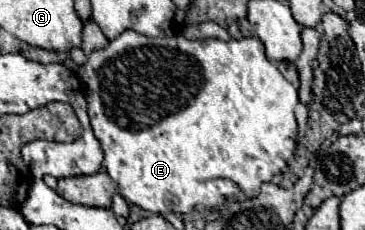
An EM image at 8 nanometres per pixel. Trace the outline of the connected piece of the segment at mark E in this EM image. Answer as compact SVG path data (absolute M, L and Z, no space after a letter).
M125 30L115 40L111 40L105 48L95 50L89 54L87 62L81 68L83 84L85 84L85 98L89 104L89 118L91 128L95 132L95 138L99 140L103 148L103 168L105 172L117 182L119 194L139 208L155 214L167 214L174 212L186 214L193 210L203 208L215 208L227 200L247 200L257 196L259 186L263 182L269 182L275 174L283 173L288 169L287 160L295 152L295 138L297 138L297 120L295 120L295 106L299 102L297 88L285 80L285 76L277 70L273 62L267 60L265 48L259 38L241 38L241 40L185 40L183 36L169 36L169 38L147 38L133 30Z

